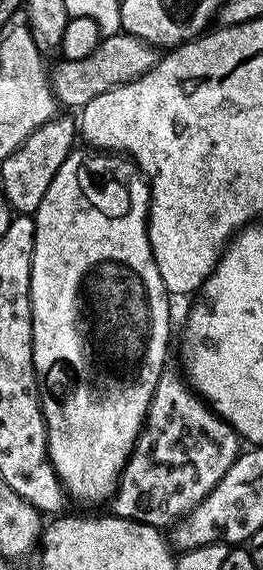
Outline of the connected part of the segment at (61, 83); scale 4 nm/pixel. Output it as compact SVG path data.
M117 32L109 36L101 37L100 46L92 52L86 60L60 60L50 70L52 80L52 93L56 95L56 101L61 107L76 106L82 108L102 96L102 92L110 92L110 88L118 88L122 84L130 84L130 80L138 80L146 72L150 72L158 61L157 47L148 42L138 40L134 36Z

